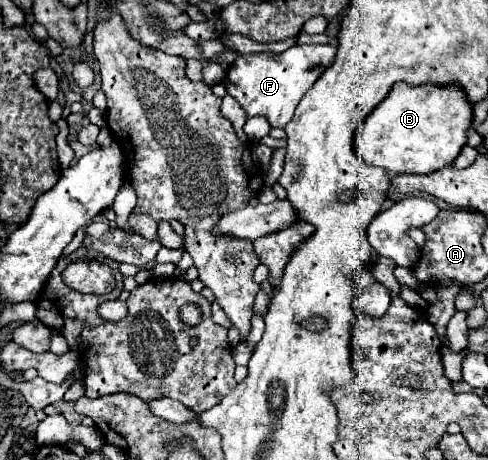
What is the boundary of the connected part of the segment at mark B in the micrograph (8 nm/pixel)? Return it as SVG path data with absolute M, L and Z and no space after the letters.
M404 82L394 84L384 102L380 102L370 116L362 122L360 134L354 136L354 152L368 166L380 166L392 174L430 174L454 162L466 144L466 128L472 124L472 104L464 100L460 86L408 86Z

